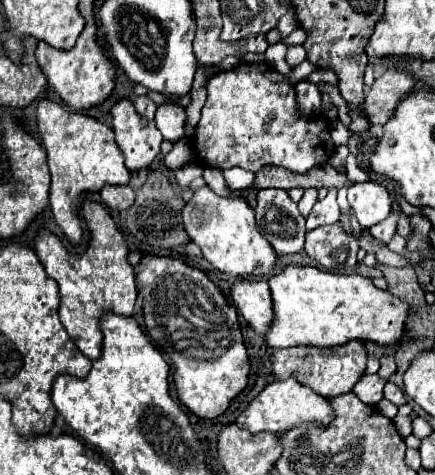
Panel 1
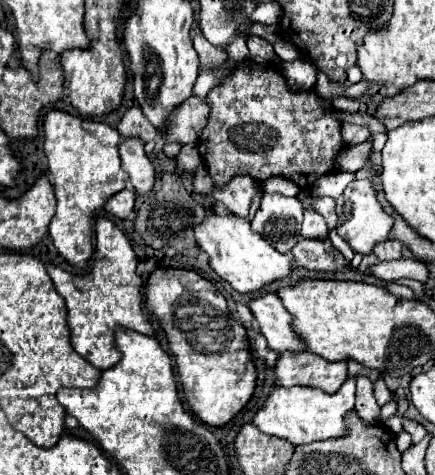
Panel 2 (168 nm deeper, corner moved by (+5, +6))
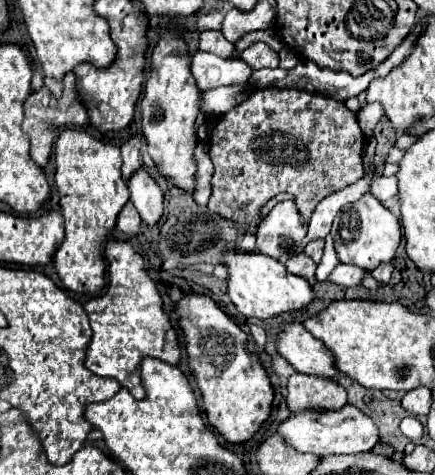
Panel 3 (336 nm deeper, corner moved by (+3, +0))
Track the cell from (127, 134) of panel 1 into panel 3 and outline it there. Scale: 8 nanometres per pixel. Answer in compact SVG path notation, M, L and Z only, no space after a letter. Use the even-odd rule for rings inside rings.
M138 168L128 178L128 190L130 190L130 202L136 206L142 220L146 224L158 222L164 210L164 194L146 168Z

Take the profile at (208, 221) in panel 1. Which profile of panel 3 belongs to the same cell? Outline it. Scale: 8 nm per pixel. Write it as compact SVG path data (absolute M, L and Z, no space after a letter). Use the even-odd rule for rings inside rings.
M224 250L222 252L224 264L228 268L228 296L232 304L244 316L254 316L260 320L272 318L282 312L304 308L312 302L312 288L306 278L294 276L286 270L284 264L278 260L258 254L258 252L244 252L244 250Z

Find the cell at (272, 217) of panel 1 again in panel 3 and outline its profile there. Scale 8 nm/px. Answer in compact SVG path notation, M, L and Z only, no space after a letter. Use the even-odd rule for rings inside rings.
M292 200L278 202L270 214L260 222L256 232L256 250L278 260L280 254L288 252L284 240L290 240L290 248L298 248L306 238L308 224L298 214L298 208Z

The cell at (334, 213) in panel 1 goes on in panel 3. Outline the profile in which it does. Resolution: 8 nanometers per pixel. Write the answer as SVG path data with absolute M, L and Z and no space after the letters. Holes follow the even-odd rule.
M322 238L308 242L306 248L304 248L304 252L306 252L314 262L320 262L320 258L322 258L322 250L324 250L324 240L322 240Z

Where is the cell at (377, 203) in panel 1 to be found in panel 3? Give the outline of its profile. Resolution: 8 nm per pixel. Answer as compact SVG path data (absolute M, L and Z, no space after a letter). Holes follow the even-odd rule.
M366 192L360 200L344 206L336 214L330 234L334 238L340 262L354 264L364 270L374 270L378 264L390 262L402 240L400 220L372 192Z

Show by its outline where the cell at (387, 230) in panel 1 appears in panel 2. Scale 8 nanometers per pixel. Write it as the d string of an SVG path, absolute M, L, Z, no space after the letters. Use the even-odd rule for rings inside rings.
M386 240L374 248L378 260L398 260L402 258L402 244L396 240Z

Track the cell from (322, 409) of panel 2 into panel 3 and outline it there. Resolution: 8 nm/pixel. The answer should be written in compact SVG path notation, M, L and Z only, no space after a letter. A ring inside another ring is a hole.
M346 404L340 410L302 410L292 412L276 430L288 446L298 452L312 452L316 456L326 454L360 454L372 450L378 442L378 428L370 416L360 412L356 406Z

